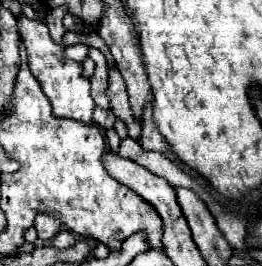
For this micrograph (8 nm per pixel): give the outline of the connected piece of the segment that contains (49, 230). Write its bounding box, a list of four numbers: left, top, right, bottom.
[34,216,60,240]

